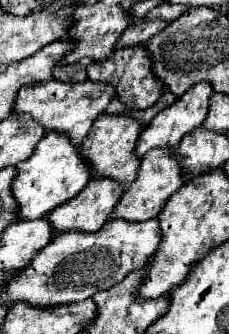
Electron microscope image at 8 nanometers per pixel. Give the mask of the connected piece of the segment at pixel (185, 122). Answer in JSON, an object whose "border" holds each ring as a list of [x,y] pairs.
{"border":[[[201,83],[201,85],[193,85],[193,89],[189,89],[187,93],[183,93],[171,107],[163,109],[157,117],[153,117],[153,121],[145,127],[145,131],[141,133],[139,141],[137,141],[137,157],[143,157],[147,151],[157,149],[157,147],[169,147],[169,149],[177,149],[181,137],[185,133],[189,133],[193,127],[199,127],[205,117],[207,117],[207,109],[209,109],[209,99],[213,95],[213,87],[209,83]]]}

